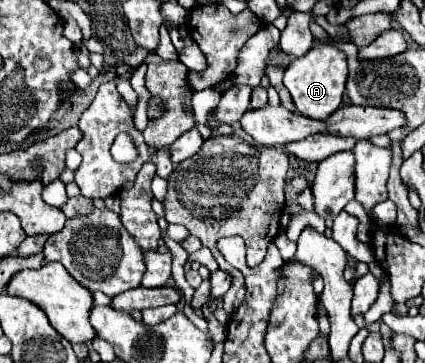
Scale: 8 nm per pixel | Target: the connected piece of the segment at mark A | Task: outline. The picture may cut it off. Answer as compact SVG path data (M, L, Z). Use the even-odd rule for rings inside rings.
M317 44L303 57L291 61L285 69L285 87L289 89L297 111L311 119L327 119L333 111L339 109L345 93L345 81L348 78L348 65L345 53L330 44Z

